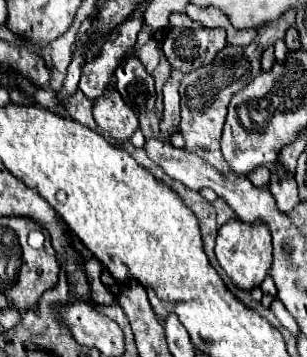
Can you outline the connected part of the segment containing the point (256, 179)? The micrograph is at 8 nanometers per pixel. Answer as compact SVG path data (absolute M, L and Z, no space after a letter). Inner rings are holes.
M258 167L258 169L254 169L248 177L250 177L250 181L252 181L256 187L264 187L264 185L268 185L268 181L270 181L270 171L268 171L266 167Z

